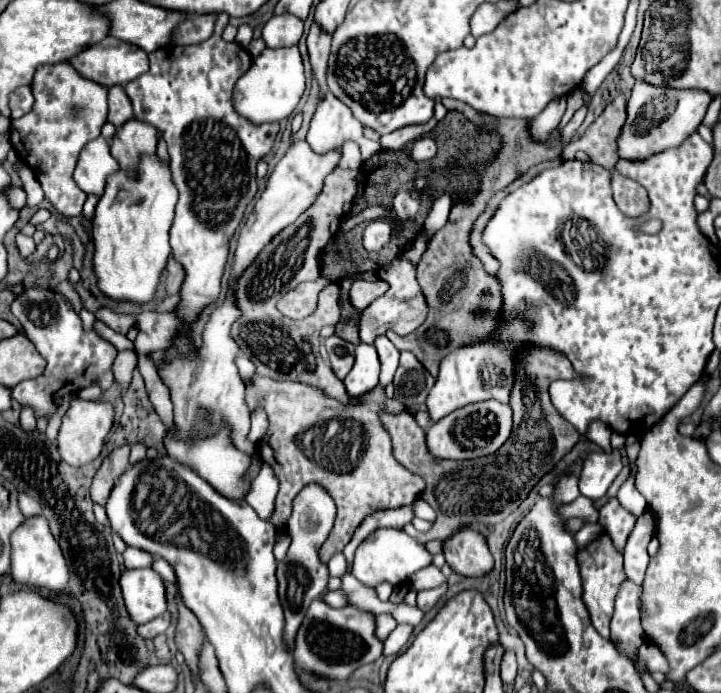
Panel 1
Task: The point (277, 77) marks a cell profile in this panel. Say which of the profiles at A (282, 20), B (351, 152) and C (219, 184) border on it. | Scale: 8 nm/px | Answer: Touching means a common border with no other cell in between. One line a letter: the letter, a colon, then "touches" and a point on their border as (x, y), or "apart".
A: touches (281, 46)
B: apart
C: touches (235, 107)

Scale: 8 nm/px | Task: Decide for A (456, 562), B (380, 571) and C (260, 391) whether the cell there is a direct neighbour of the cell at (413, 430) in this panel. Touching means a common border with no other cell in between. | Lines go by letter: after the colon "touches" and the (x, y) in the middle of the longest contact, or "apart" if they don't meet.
A: touches (459, 528)
B: touches (415, 539)
C: touches (392, 447)

